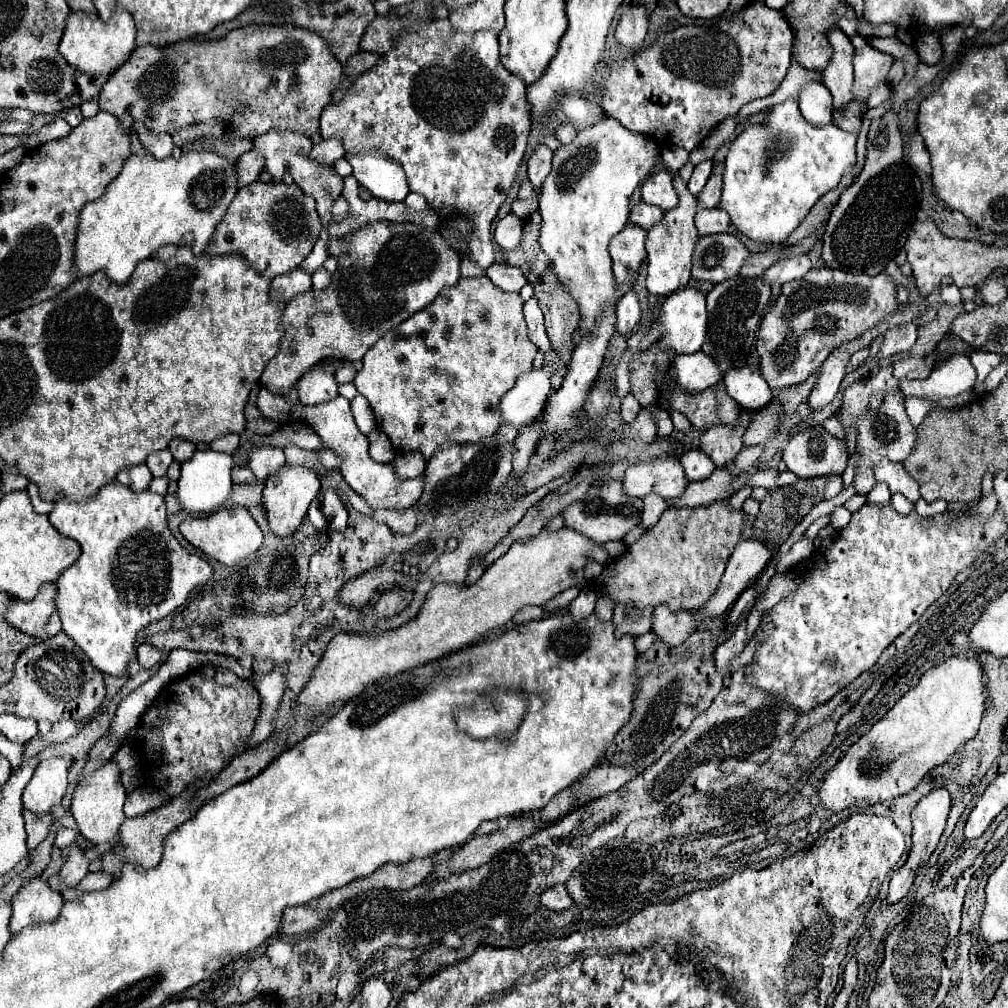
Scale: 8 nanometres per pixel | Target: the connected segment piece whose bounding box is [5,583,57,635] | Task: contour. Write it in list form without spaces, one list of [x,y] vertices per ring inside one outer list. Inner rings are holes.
[[[47,583],[33,601],[15,599],[5,613],[5,621],[27,635],[39,635],[55,611],[55,593],[57,585]]]

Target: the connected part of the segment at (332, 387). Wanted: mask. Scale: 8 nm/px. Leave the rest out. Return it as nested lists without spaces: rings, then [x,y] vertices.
[[[307,371],[301,379],[299,379],[299,401],[303,405],[317,405],[317,403],[325,403],[331,401],[337,393],[337,381],[333,377],[333,373],[329,371]]]

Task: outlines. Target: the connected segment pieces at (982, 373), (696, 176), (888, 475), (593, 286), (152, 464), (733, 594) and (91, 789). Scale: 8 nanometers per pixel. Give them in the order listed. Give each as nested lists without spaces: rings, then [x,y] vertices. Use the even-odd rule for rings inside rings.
[[[973,351],[971,355],[971,363],[975,365],[977,369],[977,383],[975,383],[975,389],[979,389],[985,381],[985,377],[991,373],[991,369],[995,365],[1001,363],[1003,357],[999,357],[999,353],[987,353],[987,351]]]
[[[701,161],[699,165],[695,165],[695,171],[693,171],[693,175],[691,175],[689,183],[687,183],[687,187],[689,187],[689,191],[693,195],[697,195],[705,187],[705,183],[707,183],[707,179],[711,175],[711,169],[713,169],[713,161]]]
[[[879,461],[875,467],[875,477],[877,477],[877,483],[887,483],[891,493],[895,491],[901,491],[911,503],[915,503],[921,493],[919,493],[919,483],[905,471],[903,463],[893,463],[893,461]]]
[[[605,117],[603,121],[595,123],[593,127],[579,131],[577,139],[571,145],[563,145],[561,149],[555,151],[553,169],[541,187],[539,245],[553,261],[557,279],[563,281],[565,289],[579,303],[579,311],[581,311],[579,329],[585,331],[583,335],[589,335],[593,331],[595,321],[615,301],[615,281],[613,281],[611,257],[609,257],[607,245],[627,225],[629,199],[635,193],[639,181],[653,169],[655,159],[657,159],[655,149],[657,149],[657,145],[651,139],[647,139],[645,135],[637,135],[637,133],[625,129],[623,125],[619,125],[619,121]]]
[[[161,449],[161,451],[151,453],[151,455],[147,457],[147,467],[151,469],[153,477],[163,477],[163,475],[167,473],[167,467],[171,465],[171,461],[173,461],[171,451],[169,451],[169,449]]]
[[[739,541],[727,561],[727,569],[717,591],[695,613],[695,619],[701,623],[705,617],[719,617],[729,611],[737,597],[761,575],[771,555],[771,549],[767,549],[767,545],[759,545],[759,541]]]
[[[107,761],[103,767],[99,767],[89,777],[85,777],[77,785],[77,789],[73,793],[73,803],[71,803],[71,813],[77,821],[81,835],[95,845],[109,843],[111,839],[115,839],[119,835],[121,823],[125,821],[125,813],[123,813],[125,797],[127,797],[127,791],[121,783],[119,767],[113,761]]]

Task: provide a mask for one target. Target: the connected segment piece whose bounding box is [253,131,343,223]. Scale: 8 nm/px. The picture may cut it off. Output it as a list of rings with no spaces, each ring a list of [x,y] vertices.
[[[269,131],[265,135],[253,137],[253,151],[261,153],[265,159],[265,171],[271,173],[273,179],[281,179],[283,175],[291,175],[295,179],[295,183],[303,189],[305,195],[315,197],[317,201],[317,213],[321,217],[323,223],[331,223],[331,209],[335,199],[341,195],[343,191],[343,179],[333,171],[333,167],[329,165],[321,165],[315,163],[307,157],[307,153],[311,151],[311,139],[303,137],[301,133],[293,133],[293,131]]]

